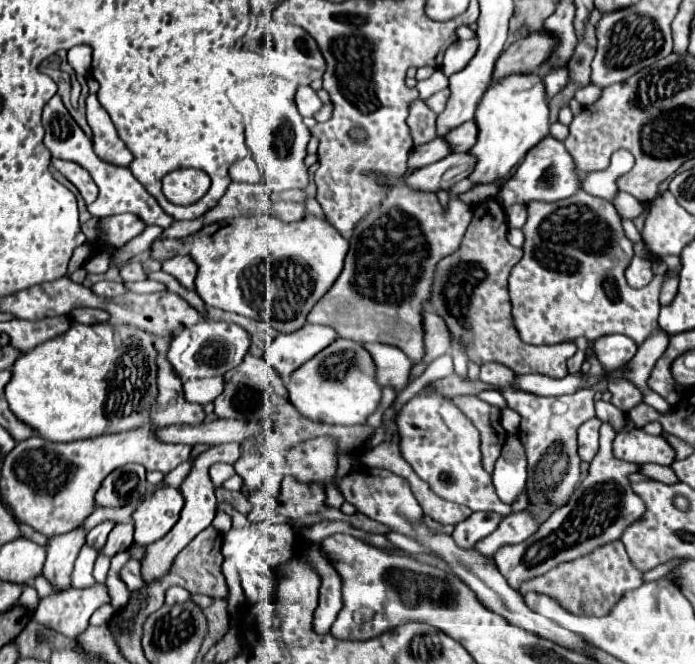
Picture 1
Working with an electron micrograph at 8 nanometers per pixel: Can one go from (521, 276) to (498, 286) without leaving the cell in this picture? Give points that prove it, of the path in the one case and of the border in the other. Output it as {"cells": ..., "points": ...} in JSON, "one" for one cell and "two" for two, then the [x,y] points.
{"cells":"two","points":[[522,248],[522,258],[518,261],[517,265],[514,265],[509,276],[511,312],[521,340],[532,345],[553,345],[567,342]]}

